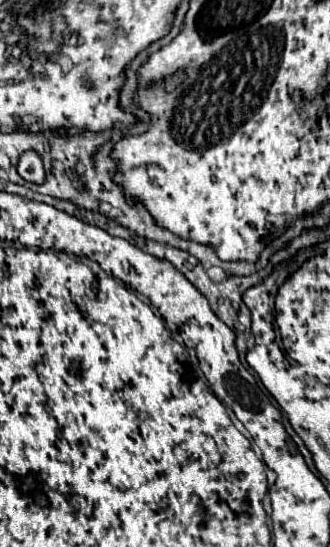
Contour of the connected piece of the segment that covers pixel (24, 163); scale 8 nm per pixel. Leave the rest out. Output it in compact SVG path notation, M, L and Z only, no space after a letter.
M25 151L19 157L17 173L29 183L43 183L45 171L43 171L43 165L39 163L39 153L37 151Z

